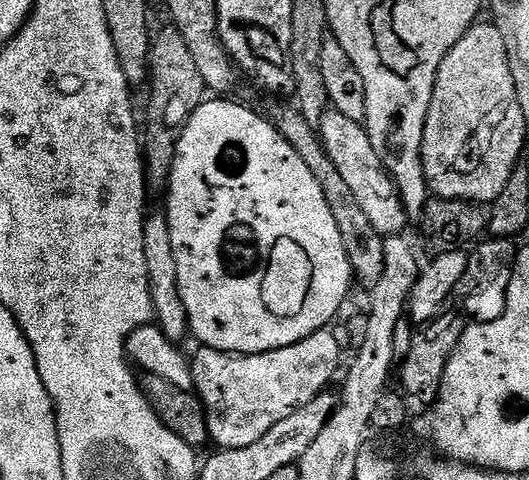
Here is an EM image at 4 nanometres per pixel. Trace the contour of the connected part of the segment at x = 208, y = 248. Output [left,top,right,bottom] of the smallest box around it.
[167,99,355,353]

